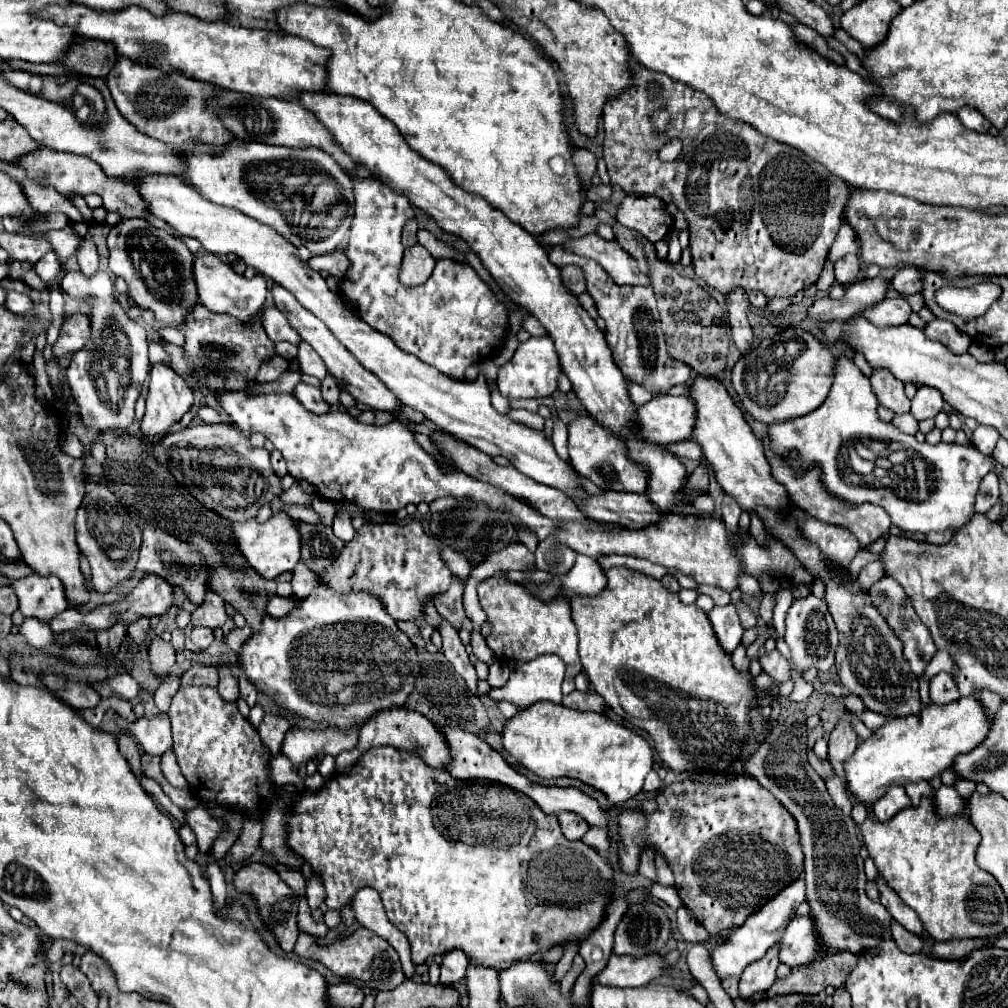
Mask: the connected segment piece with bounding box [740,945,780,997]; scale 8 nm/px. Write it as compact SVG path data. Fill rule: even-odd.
M770 947L768 953L758 959L756 963L748 965L742 973L740 979L740 995L742 997L750 997L752 993L758 991L768 991L768 987L772 987L772 983L776 981L776 967L778 967L778 947Z

